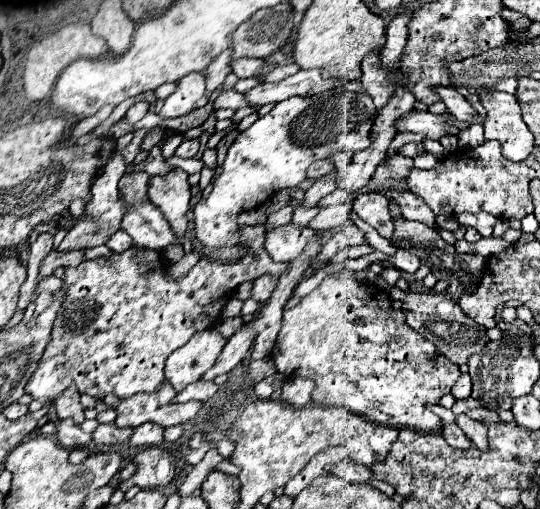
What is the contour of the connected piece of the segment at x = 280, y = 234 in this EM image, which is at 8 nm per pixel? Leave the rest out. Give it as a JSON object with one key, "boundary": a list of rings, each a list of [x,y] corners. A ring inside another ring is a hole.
{"boundary":[[[285,224],[273,230],[267,230],[265,234],[265,250],[267,254],[275,260],[275,262],[291,262],[293,258],[297,258],[305,244],[309,242],[309,238],[315,232],[311,228],[301,228],[295,224]]]}

